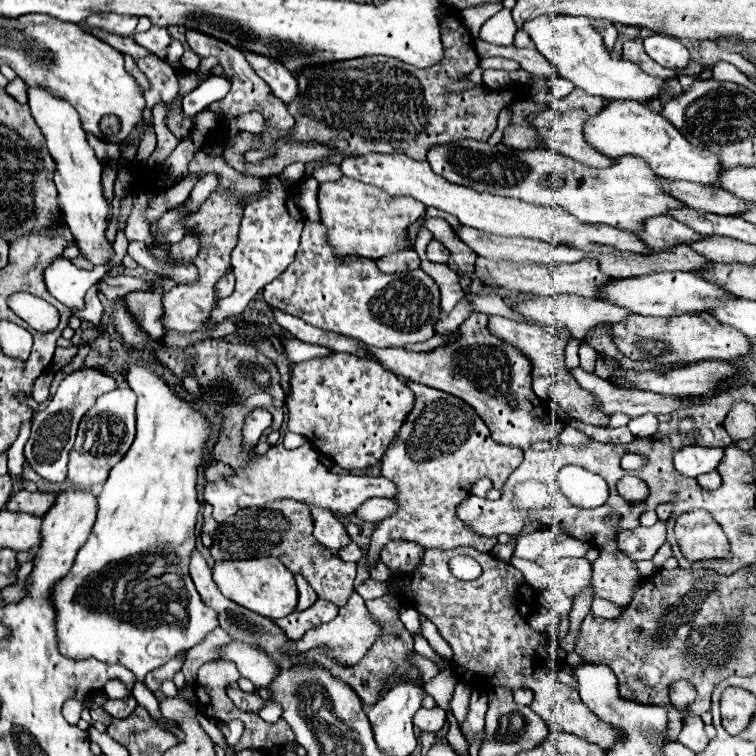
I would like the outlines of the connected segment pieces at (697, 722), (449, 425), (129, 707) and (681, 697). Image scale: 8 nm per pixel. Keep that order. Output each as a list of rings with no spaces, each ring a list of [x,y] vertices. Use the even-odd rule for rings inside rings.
[[[688,715],[688,717],[682,717],[682,731],[680,731],[680,737],[678,741],[686,747],[690,747],[692,751],[700,753],[704,751],[704,747],[708,745],[708,737],[704,731],[704,723],[700,717],[696,715]],[[688,719],[688,721],[686,721]]]
[[[406,383],[416,395],[416,403],[404,427],[388,445],[380,465],[380,475],[390,479],[398,489],[394,495],[398,511],[374,527],[368,567],[378,561],[382,547],[396,539],[418,543],[424,549],[474,547],[476,551],[490,553],[498,543],[497,538],[480,536],[466,527],[456,517],[456,507],[470,497],[470,489],[480,477],[492,479],[494,487],[502,489],[508,475],[522,463],[522,451],[492,441],[486,423],[462,399],[420,383]]]
[[[126,697],[126,699],[108,699],[104,703],[104,711],[112,717],[112,719],[126,719],[134,709],[136,709],[136,699],[134,697]]]
[[[674,681],[670,685],[670,699],[678,711],[684,711],[684,715],[688,715],[686,709],[696,699],[696,689],[688,681]]]

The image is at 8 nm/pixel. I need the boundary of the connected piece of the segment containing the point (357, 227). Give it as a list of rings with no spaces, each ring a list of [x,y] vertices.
[[[342,177],[336,183],[324,183],[320,185],[318,191],[318,207],[320,207],[320,223],[326,227],[328,231],[328,243],[334,247],[334,255],[338,259],[356,255],[356,257],[364,257],[364,259],[380,259],[388,253],[396,253],[400,249],[410,249],[410,243],[406,239],[408,235],[408,227],[424,213],[424,205],[412,197],[392,197],[384,191],[380,191],[378,187]]]

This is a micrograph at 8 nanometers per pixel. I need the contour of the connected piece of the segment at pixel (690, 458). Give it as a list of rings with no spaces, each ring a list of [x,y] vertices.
[[[686,445],[674,453],[674,469],[684,477],[698,477],[714,471],[722,461],[724,449]]]

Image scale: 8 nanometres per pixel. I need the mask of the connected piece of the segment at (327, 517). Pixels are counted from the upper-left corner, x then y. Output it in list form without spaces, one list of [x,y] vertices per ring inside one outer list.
[[[312,507],[312,519],[314,519],[314,537],[330,549],[334,555],[338,555],[338,549],[350,543],[350,537],[344,529],[344,523],[336,519],[330,511],[322,511],[318,507]]]

